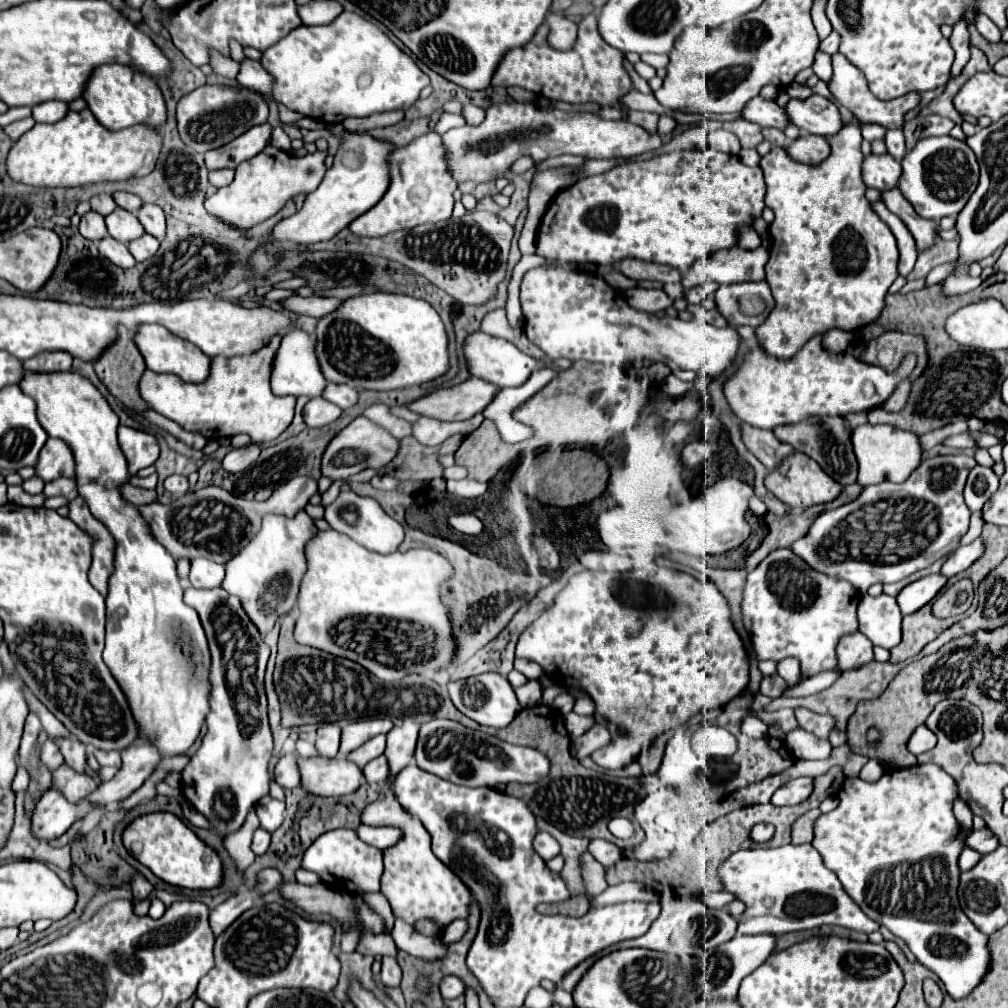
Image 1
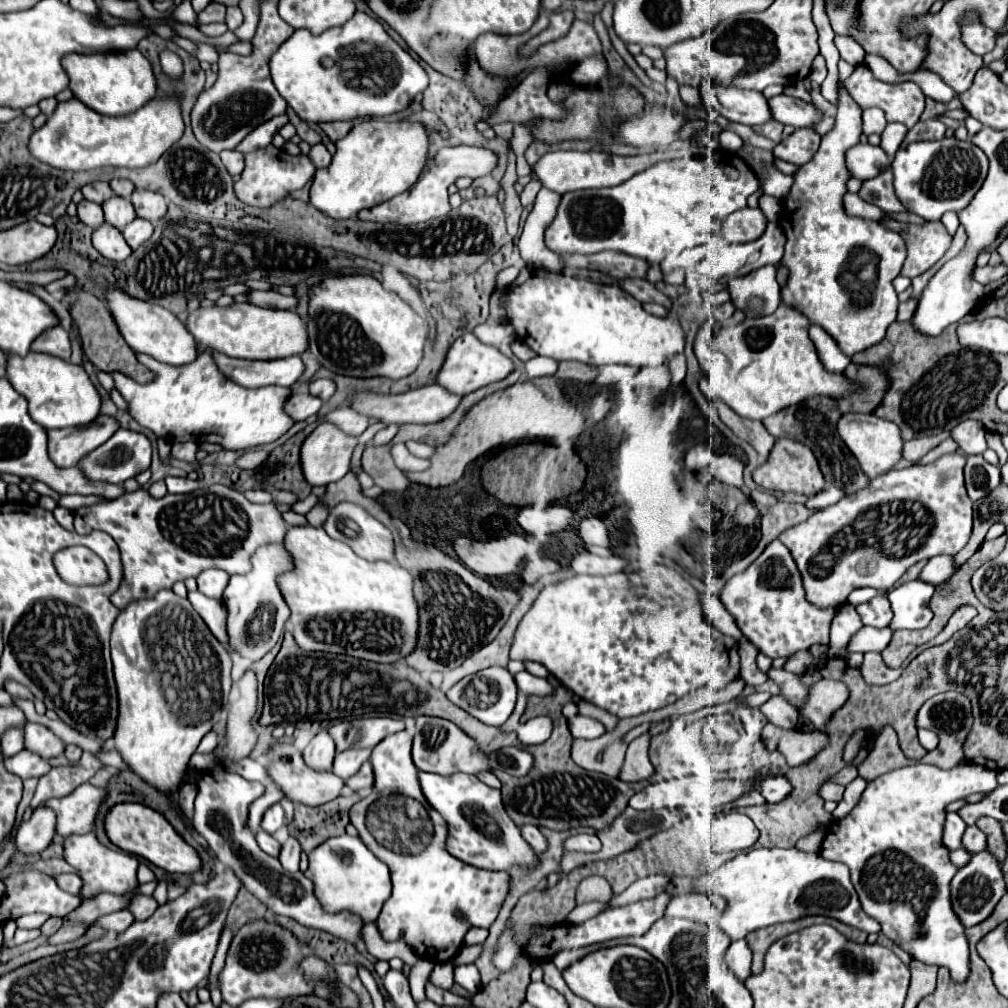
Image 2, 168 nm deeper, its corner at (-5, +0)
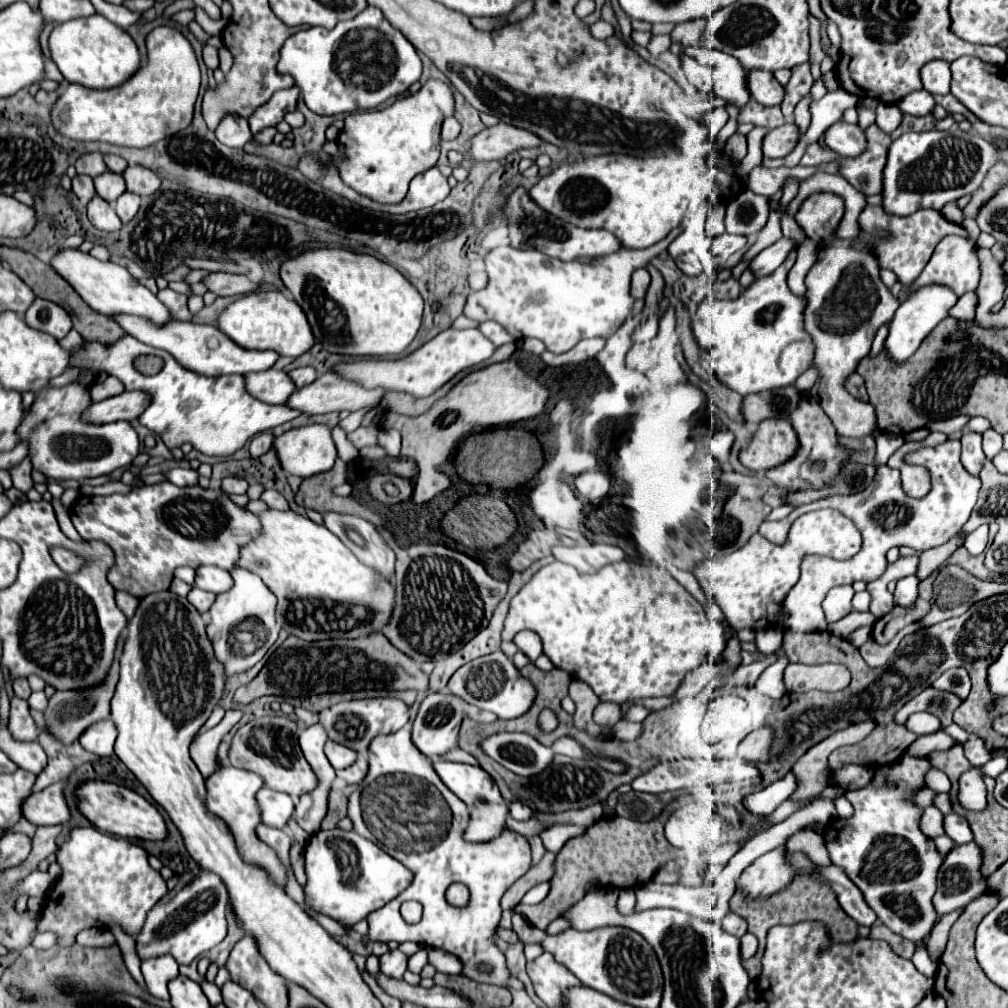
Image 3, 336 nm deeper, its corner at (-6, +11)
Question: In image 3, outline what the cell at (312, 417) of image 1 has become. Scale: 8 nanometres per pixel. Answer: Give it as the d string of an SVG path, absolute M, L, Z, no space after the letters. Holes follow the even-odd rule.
M267 370L267 372L251 372L245 376L247 388L251 388L253 396L267 404L285 404L293 392L297 392L295 382L283 370Z

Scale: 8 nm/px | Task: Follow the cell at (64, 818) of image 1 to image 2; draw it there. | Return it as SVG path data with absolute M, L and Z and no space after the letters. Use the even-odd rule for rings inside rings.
M38 807L32 817L28 821L24 821L16 833L16 851L24 853L24 855L34 855L44 851L52 837L56 835L56 827L54 827L54 813L46 807Z

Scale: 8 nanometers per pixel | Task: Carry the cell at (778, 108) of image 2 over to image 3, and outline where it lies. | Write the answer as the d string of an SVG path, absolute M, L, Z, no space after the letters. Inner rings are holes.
M747 72L747 88L751 88L753 100L763 106L781 106L785 96L785 88L771 72Z

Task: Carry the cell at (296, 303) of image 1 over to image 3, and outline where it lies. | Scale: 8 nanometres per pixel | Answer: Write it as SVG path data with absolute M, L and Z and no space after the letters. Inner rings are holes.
M213 272L205 278L205 284L211 292L219 296L237 296L247 292L257 292L259 284L253 284L243 274L225 274L225 272Z

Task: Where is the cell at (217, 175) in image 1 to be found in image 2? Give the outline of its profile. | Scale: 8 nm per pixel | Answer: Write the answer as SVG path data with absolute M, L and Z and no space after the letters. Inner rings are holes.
M232 149L232 151L222 151L222 153L220 153L220 159L222 159L224 167L230 171L230 175L232 175L234 179L242 173L242 169L244 169L244 155L242 155L240 151L236 151L236 149Z

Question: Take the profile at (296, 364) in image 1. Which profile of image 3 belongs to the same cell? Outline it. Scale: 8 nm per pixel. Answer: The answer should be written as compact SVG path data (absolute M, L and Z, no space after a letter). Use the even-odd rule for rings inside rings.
M115 316L113 320L117 320L119 326L127 334L135 336L137 340L143 340L145 344L167 350L185 368L191 368L193 372L199 372L205 376L263 372L263 370L271 370L277 364L277 360L281 358L273 350L245 350L245 348L237 346L233 340L229 340L227 336L223 336L215 326L175 320L175 324L167 324L167 328L151 328L151 324L147 324L147 320L135 320L135 316Z

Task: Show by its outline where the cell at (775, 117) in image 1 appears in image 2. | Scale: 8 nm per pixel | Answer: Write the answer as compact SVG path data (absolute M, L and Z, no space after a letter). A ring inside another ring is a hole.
M704 79L700 93L704 105L716 111L718 115L726 117L728 121L752 127L752 125L762 125L772 117L768 99L760 91L718 87L718 83L710 83L710 79Z

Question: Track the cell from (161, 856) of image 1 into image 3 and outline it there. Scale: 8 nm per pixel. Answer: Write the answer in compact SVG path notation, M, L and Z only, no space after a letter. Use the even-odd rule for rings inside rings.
M87 782L77 792L77 806L85 814L85 818L103 832L121 836L121 838L139 838L139 840L167 840L169 830L165 826L159 810L147 802L137 792L109 784L109 782Z

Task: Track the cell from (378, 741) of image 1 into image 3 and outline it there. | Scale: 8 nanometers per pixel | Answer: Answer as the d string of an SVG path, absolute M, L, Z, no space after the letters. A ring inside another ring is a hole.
M329 740L325 744L325 756L329 758L329 762L333 764L335 770L341 770L341 768L347 768L347 766L351 766L355 762L357 752L353 752L351 748L347 748L343 744L337 744L337 742Z

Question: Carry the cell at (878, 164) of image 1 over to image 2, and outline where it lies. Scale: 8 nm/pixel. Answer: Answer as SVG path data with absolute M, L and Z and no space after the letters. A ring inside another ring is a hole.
M858 143L846 151L846 167L852 177L858 177L860 181L876 177L888 163L888 155L882 151L882 147L874 147L870 143Z

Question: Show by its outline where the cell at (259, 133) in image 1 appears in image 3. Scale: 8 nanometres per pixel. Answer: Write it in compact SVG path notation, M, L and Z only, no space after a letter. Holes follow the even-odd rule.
M295 86L289 88L289 90L283 90L283 92L275 92L275 96L267 104L263 104L263 108L257 108L253 112L253 116L249 118L251 132L257 134L263 128L277 126L289 110L291 112L295 110L297 98L299 98L299 90Z

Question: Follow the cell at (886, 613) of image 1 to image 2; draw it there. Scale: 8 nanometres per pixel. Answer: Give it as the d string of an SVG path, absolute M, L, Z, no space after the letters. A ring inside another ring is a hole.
M876 595L868 603L856 605L856 611L862 617L862 623L870 627L888 627L892 621L890 601L884 595Z

